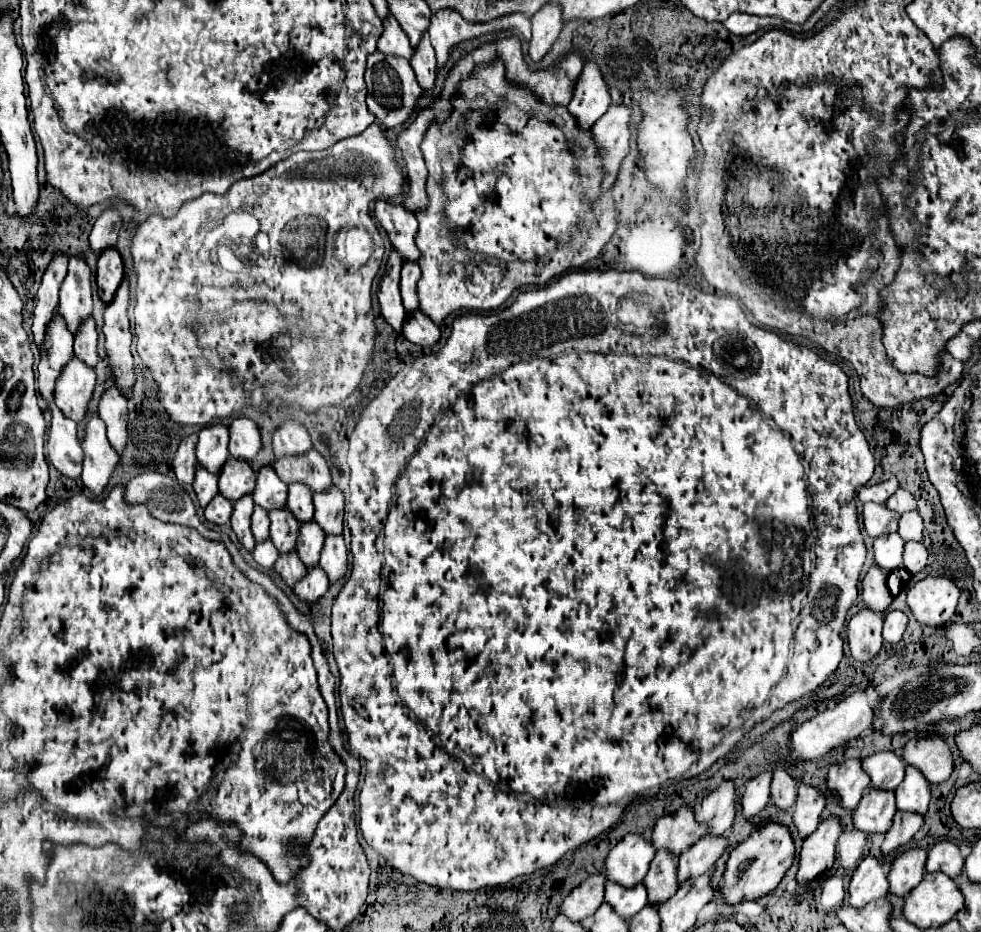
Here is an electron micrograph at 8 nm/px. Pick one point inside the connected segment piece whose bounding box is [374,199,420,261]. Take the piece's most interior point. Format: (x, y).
(400, 223)

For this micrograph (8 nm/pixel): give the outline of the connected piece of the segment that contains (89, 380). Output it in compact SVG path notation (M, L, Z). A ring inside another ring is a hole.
M76 355L70 363L62 367L62 373L56 381L54 403L74 421L82 421L88 401L92 397L96 383L96 373Z

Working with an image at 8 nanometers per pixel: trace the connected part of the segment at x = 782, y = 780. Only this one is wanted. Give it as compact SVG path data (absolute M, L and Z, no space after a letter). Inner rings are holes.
M776 769L774 779L772 779L772 801L780 809L790 809L796 803L796 789L798 781L786 771L786 769Z

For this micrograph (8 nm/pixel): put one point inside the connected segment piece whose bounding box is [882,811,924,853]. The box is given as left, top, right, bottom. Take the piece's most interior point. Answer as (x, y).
(906, 823)

